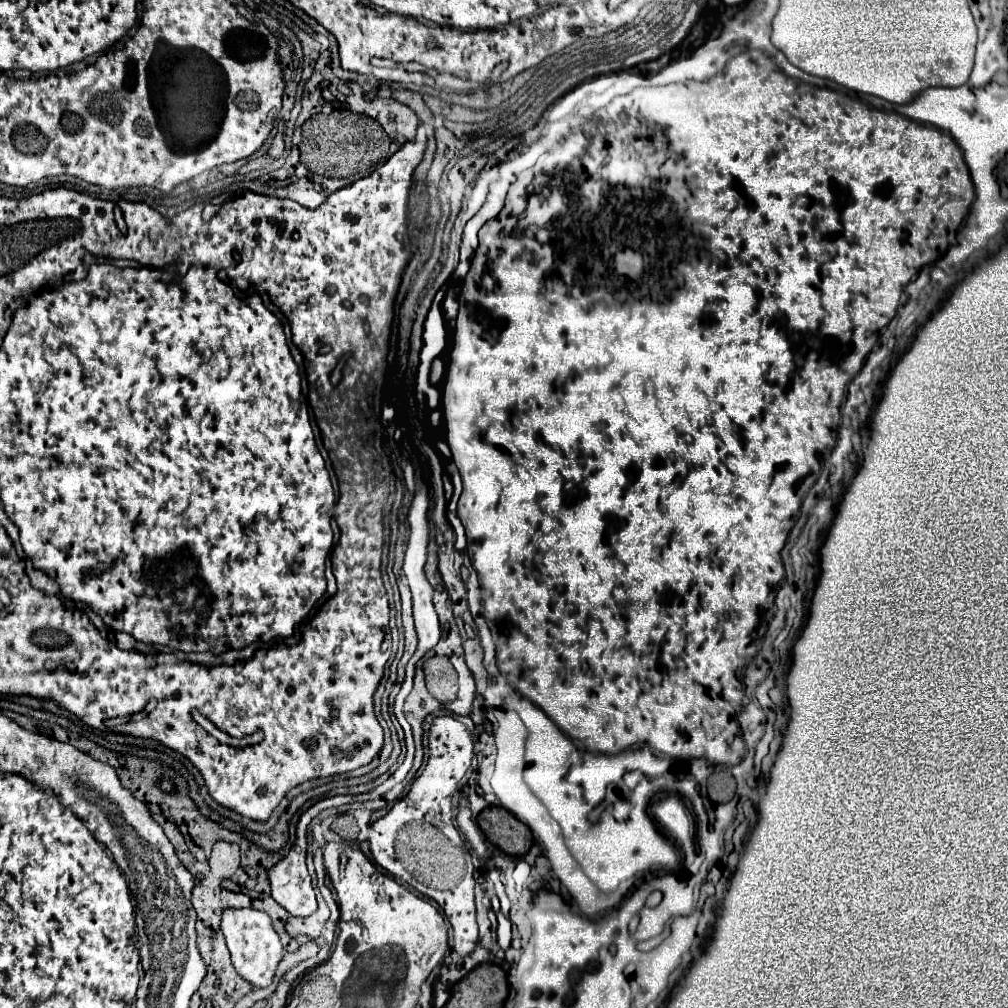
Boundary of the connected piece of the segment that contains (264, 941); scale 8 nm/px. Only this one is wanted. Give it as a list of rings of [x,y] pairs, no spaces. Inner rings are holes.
[[[225,909],[221,931],[225,931],[225,941],[231,951],[231,959],[237,973],[243,975],[243,979],[249,981],[253,987],[259,987],[259,989],[269,987],[275,977],[279,961],[285,955],[279,935],[271,925],[271,917],[255,909]]]

